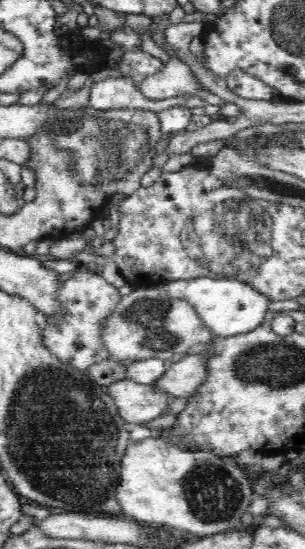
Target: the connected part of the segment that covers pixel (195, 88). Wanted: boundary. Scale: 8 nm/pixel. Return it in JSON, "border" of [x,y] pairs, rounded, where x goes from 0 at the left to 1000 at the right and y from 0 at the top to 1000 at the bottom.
{"border":[[[574,104],[557,106],[525,131],[485,138],[452,155],[452,164],[492,182],[557,179],[587,171],[623,171],[623,175],[652,175],[682,189],[702,189],[702,193],[728,195],[738,191],[734,180],[682,164],[662,166],[662,158],[666,155],[626,131],[616,117]]]}

